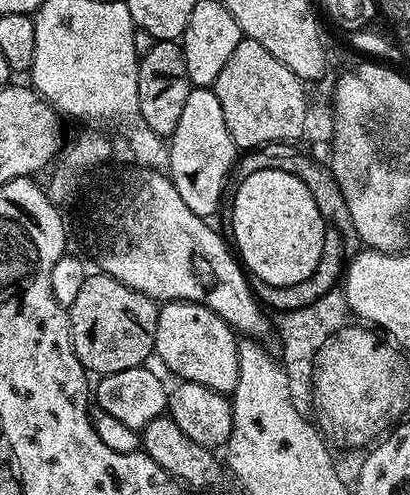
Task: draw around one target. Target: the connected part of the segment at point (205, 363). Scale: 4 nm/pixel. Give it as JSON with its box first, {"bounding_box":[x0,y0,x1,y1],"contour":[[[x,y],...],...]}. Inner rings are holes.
{"bounding_box":[153,299,239,393],"contour":[[[174,299],[160,304],[155,325],[155,345],[153,346],[156,358],[161,358],[161,363],[173,375],[178,375],[178,380],[187,383],[207,385],[207,389],[215,389],[222,393],[232,393],[239,381],[239,353],[237,345],[239,339],[232,327],[203,303],[192,303],[186,299]]]}

